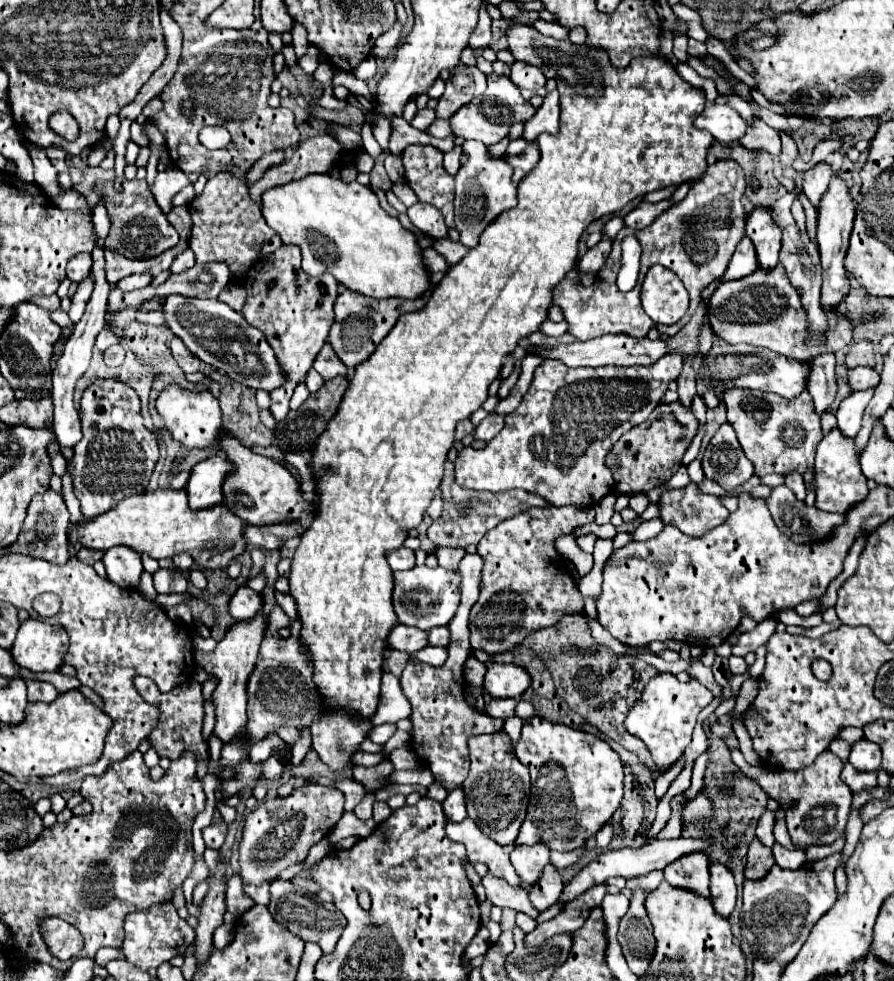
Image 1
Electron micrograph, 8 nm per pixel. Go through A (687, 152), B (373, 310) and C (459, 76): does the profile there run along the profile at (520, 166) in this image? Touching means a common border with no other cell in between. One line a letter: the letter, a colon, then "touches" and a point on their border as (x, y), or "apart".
A: touches (535, 166)
B: apart
C: apart

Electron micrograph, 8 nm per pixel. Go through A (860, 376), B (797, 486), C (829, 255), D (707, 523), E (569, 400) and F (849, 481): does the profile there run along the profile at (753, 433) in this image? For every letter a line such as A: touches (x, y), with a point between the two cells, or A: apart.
A: apart
B: touches (794, 472)
C: apart
D: apart
E: apart
F: touches (815, 452)

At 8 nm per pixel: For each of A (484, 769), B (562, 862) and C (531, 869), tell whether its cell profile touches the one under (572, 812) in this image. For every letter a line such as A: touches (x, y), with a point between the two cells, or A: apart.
A: touches (529, 792)
B: touches (566, 851)
C: touches (535, 844)

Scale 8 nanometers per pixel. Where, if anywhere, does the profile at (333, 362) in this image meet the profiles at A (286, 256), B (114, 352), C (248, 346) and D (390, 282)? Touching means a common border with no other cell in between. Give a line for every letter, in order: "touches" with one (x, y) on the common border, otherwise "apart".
A: touches (317, 354)
B: apart
C: apart
D: apart

